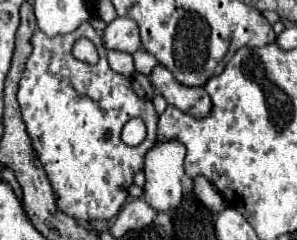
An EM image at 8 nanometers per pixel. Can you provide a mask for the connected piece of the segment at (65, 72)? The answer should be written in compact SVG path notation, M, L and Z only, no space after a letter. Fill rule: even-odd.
M84 22L78 30L66 34L66 36L56 36L56 38L48 38L40 30L36 30L30 38L30 44L32 44L32 54L26 60L26 68L20 78L18 104L22 110L22 118L26 122L28 136L32 138L32 146L38 152L38 158L48 174L48 180L50 180L54 192L58 194L58 208L62 212L70 214L72 218L76 218L78 222L92 222L96 218L110 220L112 216L118 214L122 204L128 200L128 188L134 180L134 174L138 170L142 170L144 154L156 142L158 114L150 100L138 98L138 94L134 94L134 88L130 86L130 78L110 70L110 66L106 62L104 42L102 42L100 34L90 26L90 22ZM82 36L90 38L98 48L100 60L94 66L76 60L70 52L74 40L78 40ZM136 116L144 120L148 136L146 136L144 144L132 148L120 140L120 132L122 132L124 124Z

